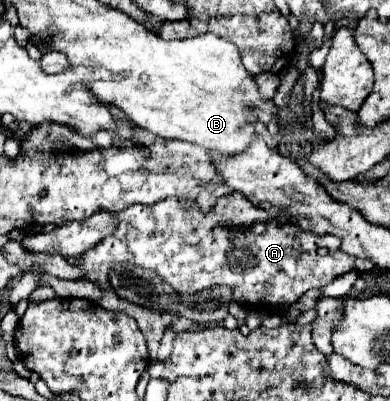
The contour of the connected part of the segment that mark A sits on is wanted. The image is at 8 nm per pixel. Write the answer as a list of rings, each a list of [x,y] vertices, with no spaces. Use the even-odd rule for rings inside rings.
[[[228,194],[218,200],[216,208],[210,214],[202,214],[194,204],[190,210],[180,210],[180,202],[176,198],[166,198],[152,206],[134,204],[122,212],[114,214],[120,224],[116,224],[116,232],[106,236],[80,256],[80,268],[84,268],[88,280],[96,282],[102,288],[110,288],[108,270],[116,264],[136,264],[142,268],[152,268],[158,276],[174,286],[180,294],[194,294],[214,284],[234,286],[234,302],[244,302],[252,306],[270,306],[270,308],[286,308],[294,304],[304,292],[310,288],[326,286],[334,278],[354,268],[356,258],[340,252],[340,240],[336,236],[314,236],[310,232],[300,230],[296,224],[286,222],[282,216],[274,220],[266,210],[256,208],[242,194]],[[318,248],[328,248],[326,256],[318,254]]]

